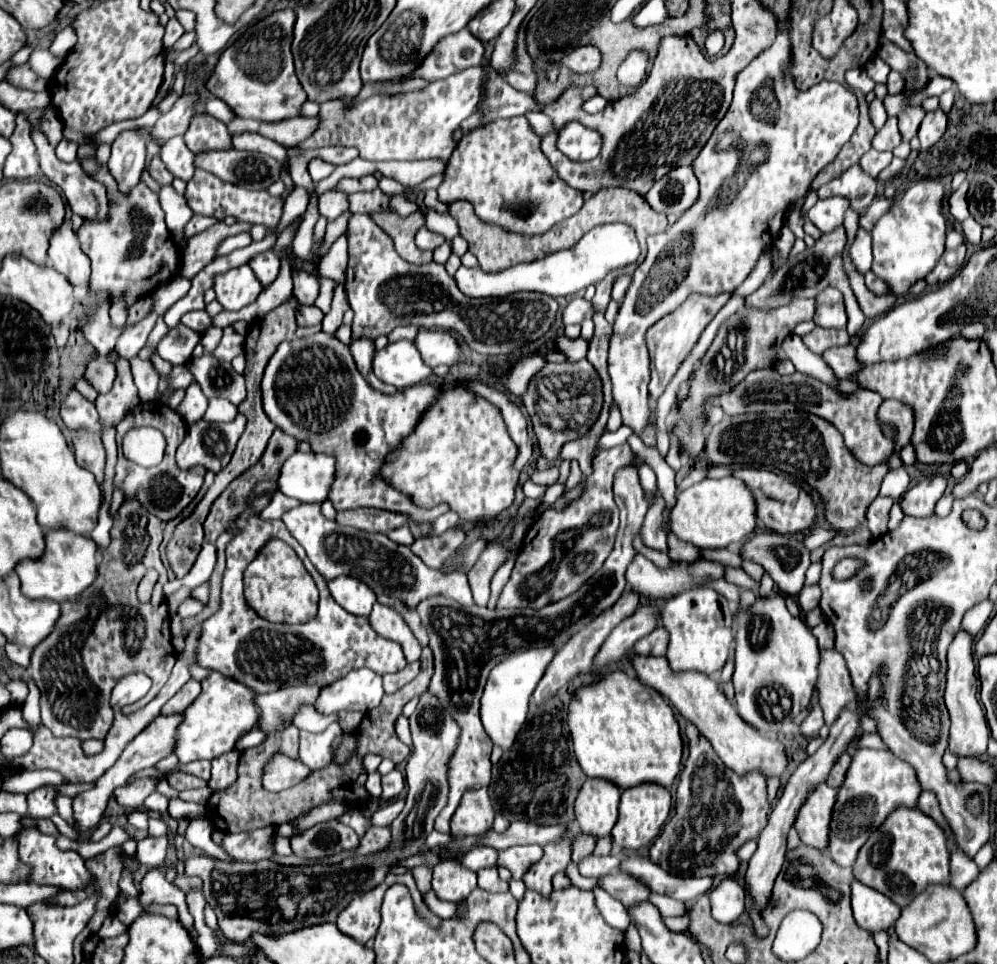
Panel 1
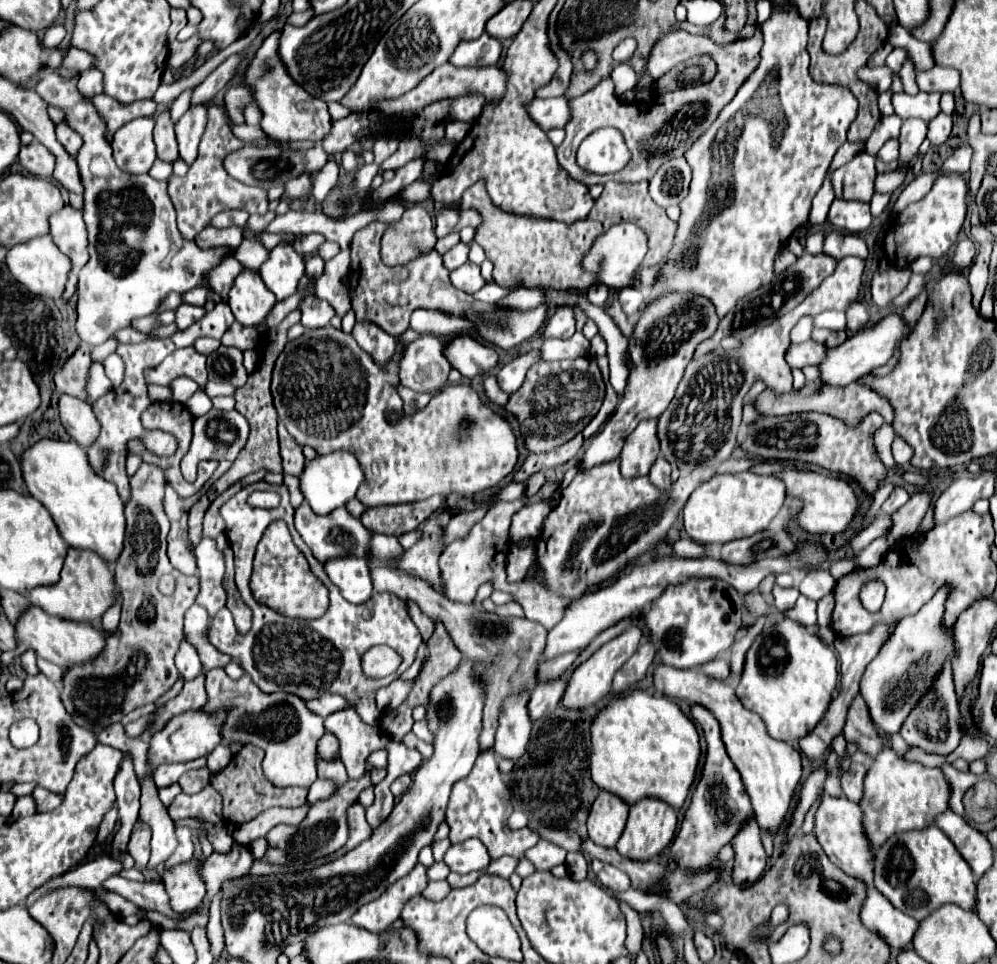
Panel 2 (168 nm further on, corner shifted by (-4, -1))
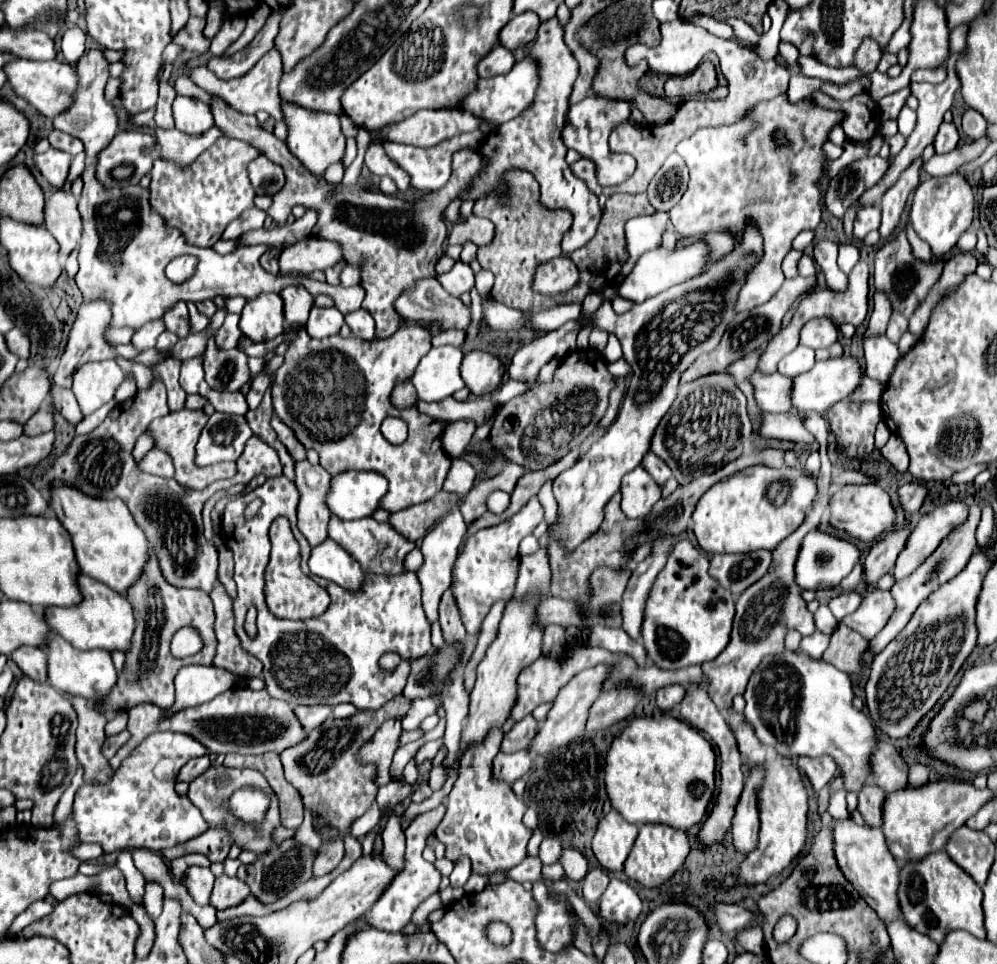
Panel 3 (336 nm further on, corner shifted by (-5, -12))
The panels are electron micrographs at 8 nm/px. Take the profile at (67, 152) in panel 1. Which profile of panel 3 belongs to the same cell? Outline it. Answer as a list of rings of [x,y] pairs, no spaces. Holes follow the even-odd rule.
[[[52,131],[52,133],[48,135],[48,141],[50,141],[50,145],[52,145],[54,149],[66,151],[66,153],[70,153],[70,155],[82,153],[82,141],[76,139],[76,137],[72,137],[72,135],[66,135],[66,133],[62,133],[62,131]]]

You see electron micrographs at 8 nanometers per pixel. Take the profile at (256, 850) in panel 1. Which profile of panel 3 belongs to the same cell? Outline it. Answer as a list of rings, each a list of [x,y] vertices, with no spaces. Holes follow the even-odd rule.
[[[222,873],[214,881],[214,891],[212,891],[212,897],[210,897],[210,905],[214,905],[218,911],[222,911],[222,909],[228,909],[232,905],[242,903],[248,893],[250,893],[248,885],[242,879],[228,877],[226,873]]]

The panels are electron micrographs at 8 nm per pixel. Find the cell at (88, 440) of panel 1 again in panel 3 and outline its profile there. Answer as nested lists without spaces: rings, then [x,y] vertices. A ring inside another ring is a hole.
[[[52,387],[52,401],[54,407],[62,413],[62,417],[70,423],[70,425],[78,425],[82,421],[82,411],[78,407],[78,401],[74,397],[74,393],[70,389],[60,389],[60,387]]]

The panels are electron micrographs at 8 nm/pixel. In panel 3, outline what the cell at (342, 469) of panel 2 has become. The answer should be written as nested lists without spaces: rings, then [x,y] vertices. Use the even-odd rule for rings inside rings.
[[[344,471],[332,477],[326,507],[338,519],[370,517],[386,489],[388,481],[376,471]]]

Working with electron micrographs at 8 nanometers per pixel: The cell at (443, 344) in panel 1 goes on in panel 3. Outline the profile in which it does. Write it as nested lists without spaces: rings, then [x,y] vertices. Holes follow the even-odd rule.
[[[474,349],[464,355],[460,373],[472,395],[488,395],[502,385],[506,365],[496,355]]]

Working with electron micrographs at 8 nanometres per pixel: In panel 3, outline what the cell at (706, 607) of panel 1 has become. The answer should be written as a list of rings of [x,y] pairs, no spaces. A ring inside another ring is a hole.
[[[680,541],[668,555],[668,563],[660,571],[646,601],[642,639],[648,657],[660,669],[684,669],[692,665],[702,665],[704,661],[712,661],[728,645],[732,619],[734,619],[734,599],[724,587],[720,587],[720,583],[716,583],[716,579],[710,577],[708,555],[696,549],[690,541]]]

